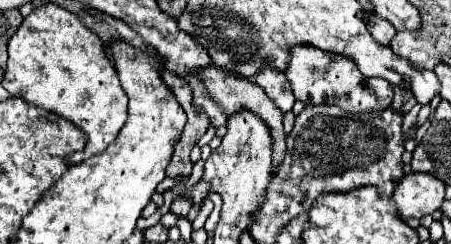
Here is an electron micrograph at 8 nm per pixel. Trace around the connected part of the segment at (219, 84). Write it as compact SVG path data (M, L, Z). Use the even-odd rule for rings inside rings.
M210 67L210 69L202 71L202 81L206 83L210 97L214 97L214 101L218 101L218 103L222 105L222 109L226 111L226 115L236 113L236 111L240 111L240 109L250 109L250 111L258 113L258 115L270 125L270 131L274 133L274 169L278 169L278 165L280 165L280 161L282 161L282 153L286 151L286 143L284 143L286 135L284 135L284 131L282 131L282 113L280 113L280 109L272 103L272 99L264 93L264 89L262 89L260 85L248 81L248 79L242 79L242 77L236 77L236 75L228 75L226 71L216 69L216 67Z

